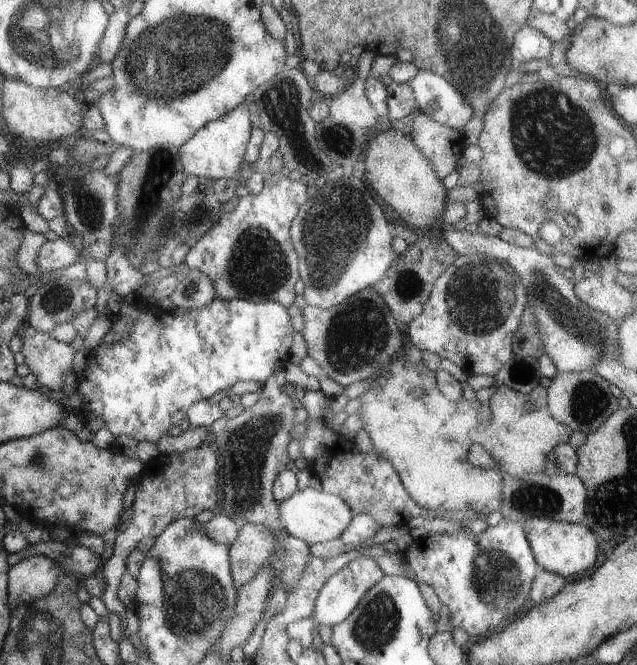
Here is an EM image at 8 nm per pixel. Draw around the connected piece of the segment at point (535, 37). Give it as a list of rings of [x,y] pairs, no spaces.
[[[525,25],[515,32],[514,38],[511,40],[511,58],[515,58],[516,62],[520,63],[535,58],[549,57],[551,46],[553,46],[553,42],[549,38]]]

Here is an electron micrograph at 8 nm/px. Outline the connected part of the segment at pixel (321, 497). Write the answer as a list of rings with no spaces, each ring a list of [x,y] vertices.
[[[307,487],[304,490],[298,490],[278,504],[280,510],[281,526],[291,535],[298,539],[308,542],[310,545],[315,542],[327,542],[334,538],[341,538],[347,526],[360,516],[357,512],[351,510],[351,506],[341,498],[341,496],[315,488]]]

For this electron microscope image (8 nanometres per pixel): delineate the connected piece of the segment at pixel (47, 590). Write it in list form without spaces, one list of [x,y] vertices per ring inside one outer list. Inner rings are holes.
[[[31,555],[10,570],[10,605],[14,608],[49,596],[64,570],[46,555]]]

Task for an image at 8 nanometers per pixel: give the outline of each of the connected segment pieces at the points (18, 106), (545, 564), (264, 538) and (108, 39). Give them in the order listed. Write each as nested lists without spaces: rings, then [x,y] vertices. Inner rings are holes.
[[[5,78],[3,85],[4,110],[2,118],[7,129],[13,137],[17,137],[24,146],[35,146],[25,144],[29,140],[33,142],[45,142],[45,140],[59,140],[71,134],[77,134],[83,124],[83,114],[86,103],[80,95],[67,94],[58,88],[37,88],[31,84],[25,84],[23,80]]]
[[[543,517],[523,520],[522,529],[531,549],[533,560],[540,569],[553,572],[563,578],[575,578],[589,572],[597,558],[597,543],[591,530],[580,523],[566,523]]]
[[[257,524],[241,525],[237,540],[230,546],[230,562],[235,586],[251,582],[267,564],[277,546],[277,538],[269,528]]]
[[[129,7],[123,10],[111,10],[110,23],[103,35],[103,40],[99,44],[97,61],[111,64],[125,40],[127,25],[131,22],[132,16],[129,14]]]

